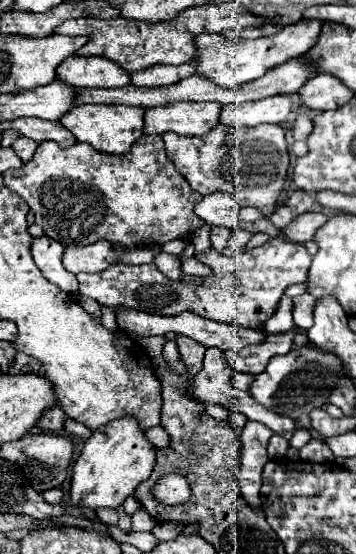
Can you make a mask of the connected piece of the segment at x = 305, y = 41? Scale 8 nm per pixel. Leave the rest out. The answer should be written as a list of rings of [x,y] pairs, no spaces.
[[[300,20],[296,24],[286,26],[282,32],[274,36],[264,36],[254,40],[244,40],[244,38],[228,40],[224,34],[200,34],[196,38],[196,46],[200,48],[200,56],[196,58],[198,74],[214,80],[224,88],[240,88],[244,82],[260,78],[264,70],[270,70],[280,62],[288,62],[292,58],[304,56],[318,42],[320,28],[322,28],[320,20]]]

